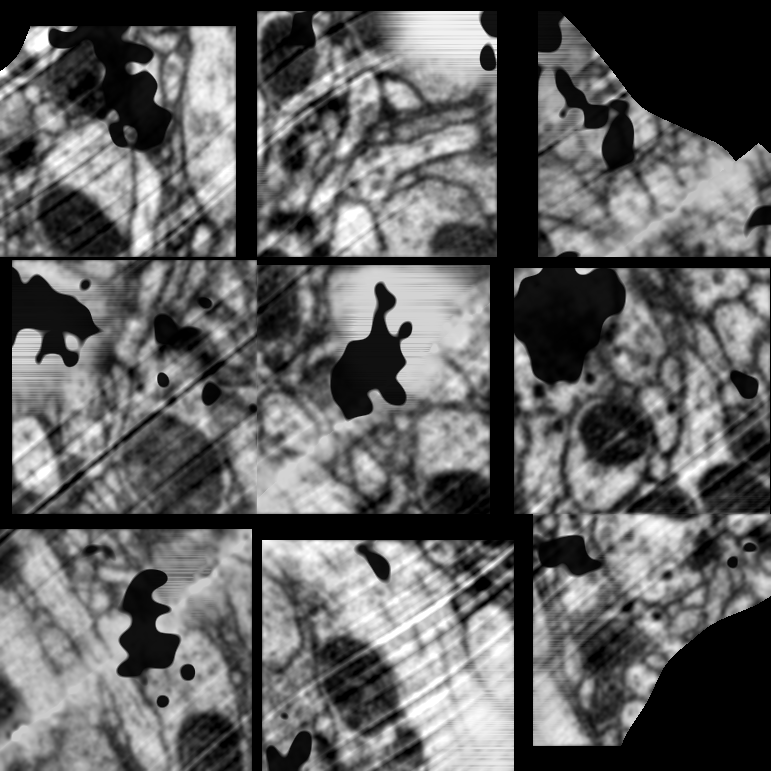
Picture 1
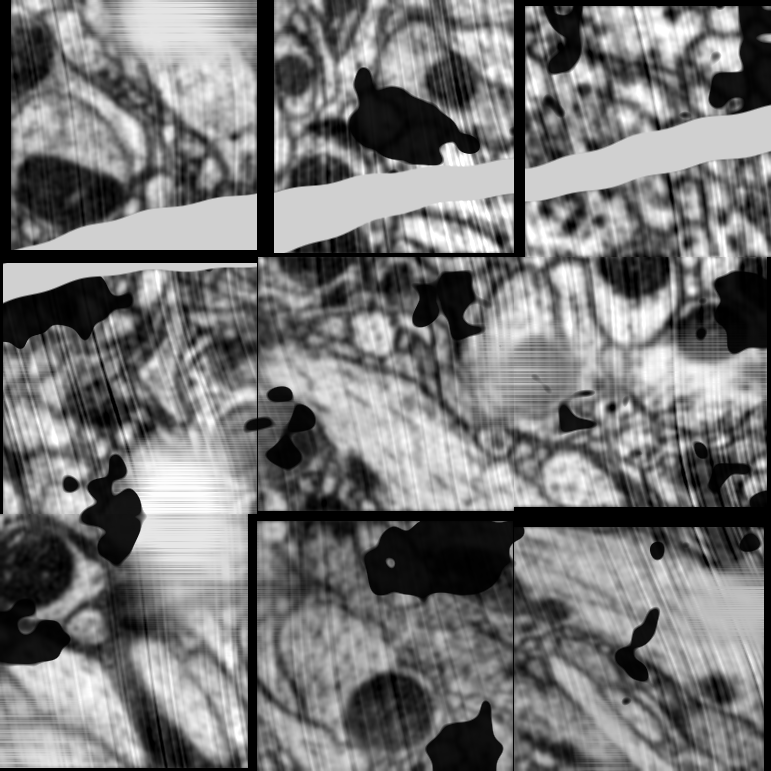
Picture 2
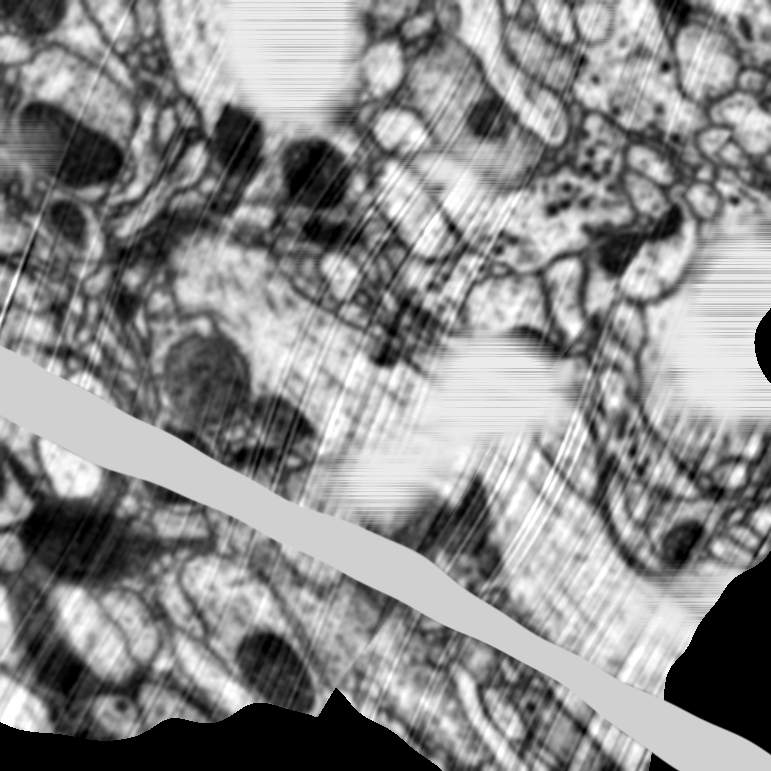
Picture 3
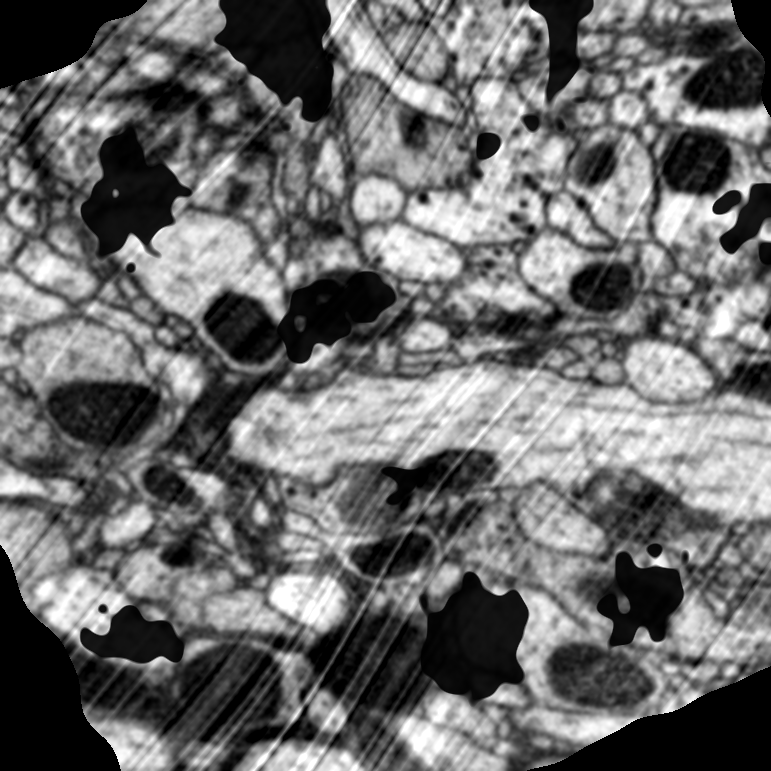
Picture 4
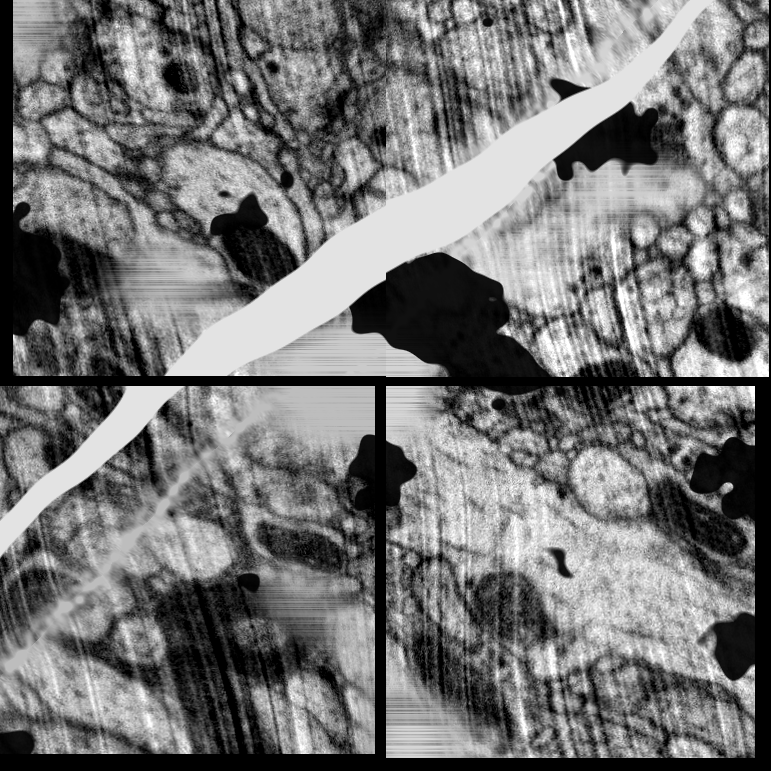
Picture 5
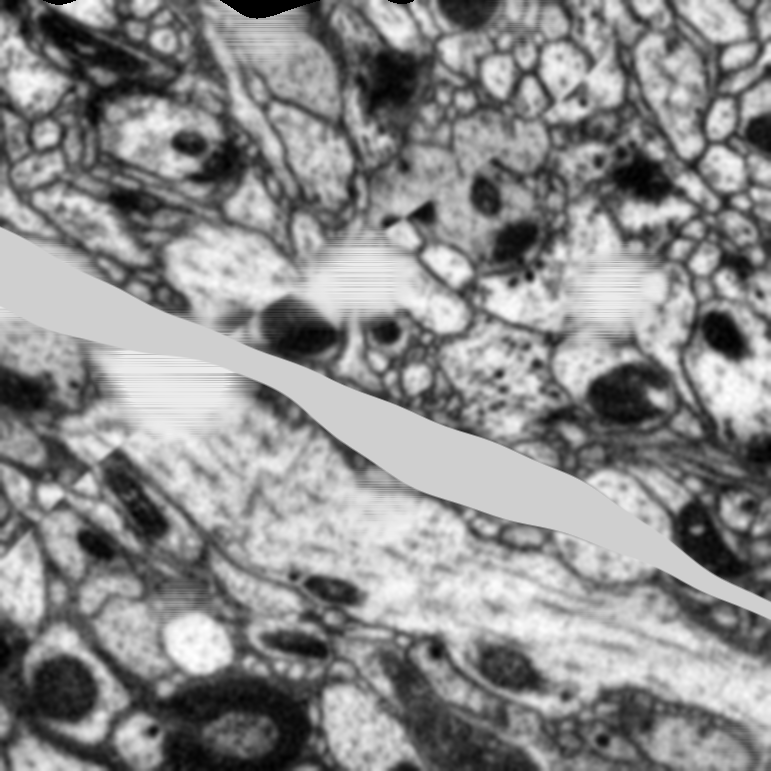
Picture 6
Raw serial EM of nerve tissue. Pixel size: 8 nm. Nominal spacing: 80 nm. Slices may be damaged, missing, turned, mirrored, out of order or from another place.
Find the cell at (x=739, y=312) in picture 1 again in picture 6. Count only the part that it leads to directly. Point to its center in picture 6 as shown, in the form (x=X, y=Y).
(x=724, y=168)

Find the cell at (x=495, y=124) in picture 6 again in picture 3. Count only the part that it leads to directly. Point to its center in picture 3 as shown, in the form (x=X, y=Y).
(x=551, y=66)

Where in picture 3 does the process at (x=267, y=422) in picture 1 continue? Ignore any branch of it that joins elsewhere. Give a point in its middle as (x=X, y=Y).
(x=341, y=271)

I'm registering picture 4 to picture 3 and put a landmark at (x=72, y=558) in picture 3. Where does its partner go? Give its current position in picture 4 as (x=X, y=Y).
(x=375, y=685)

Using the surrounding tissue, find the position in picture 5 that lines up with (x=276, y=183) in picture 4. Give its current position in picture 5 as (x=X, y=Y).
(x=285, y=152)

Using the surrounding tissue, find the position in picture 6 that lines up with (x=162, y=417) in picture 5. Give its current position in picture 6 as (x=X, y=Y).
(x=153, y=484)

